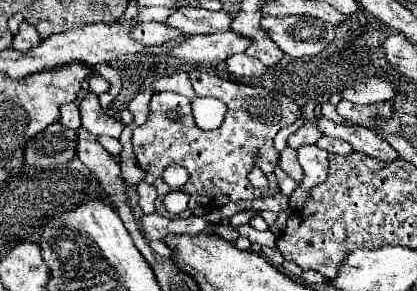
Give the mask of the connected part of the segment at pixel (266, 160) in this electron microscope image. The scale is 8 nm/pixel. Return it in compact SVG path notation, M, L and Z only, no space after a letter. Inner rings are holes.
M191 70L189 78L191 78L191 84L197 96L211 96L211 98L223 100L227 104L227 114L219 130L205 132L197 128L193 114L191 114L191 100L187 96L181 96L175 92L153 94L151 104L149 104L149 118L145 124L133 130L131 142L133 142L133 150L135 150L139 166L145 172L151 172L157 176L155 180L155 188L159 194L157 214L165 218L175 218L171 212L163 208L163 198L171 192L171 186L163 182L161 174L171 164L179 164L189 172L189 182L181 188L181 192L187 192L191 200L189 200L187 212L179 214L181 218L191 216L193 208L197 206L203 206L207 210L217 210L233 200L275 196L279 192L279 186L277 186L273 168L279 164L279 154L273 148L273 138L283 126L299 120L299 106L283 94L257 88L257 86L235 84L231 80L223 80L209 72ZM169 114L175 114L177 118L169 118ZM255 166L259 166L267 174L269 178L267 190L257 190L249 186L247 174Z

